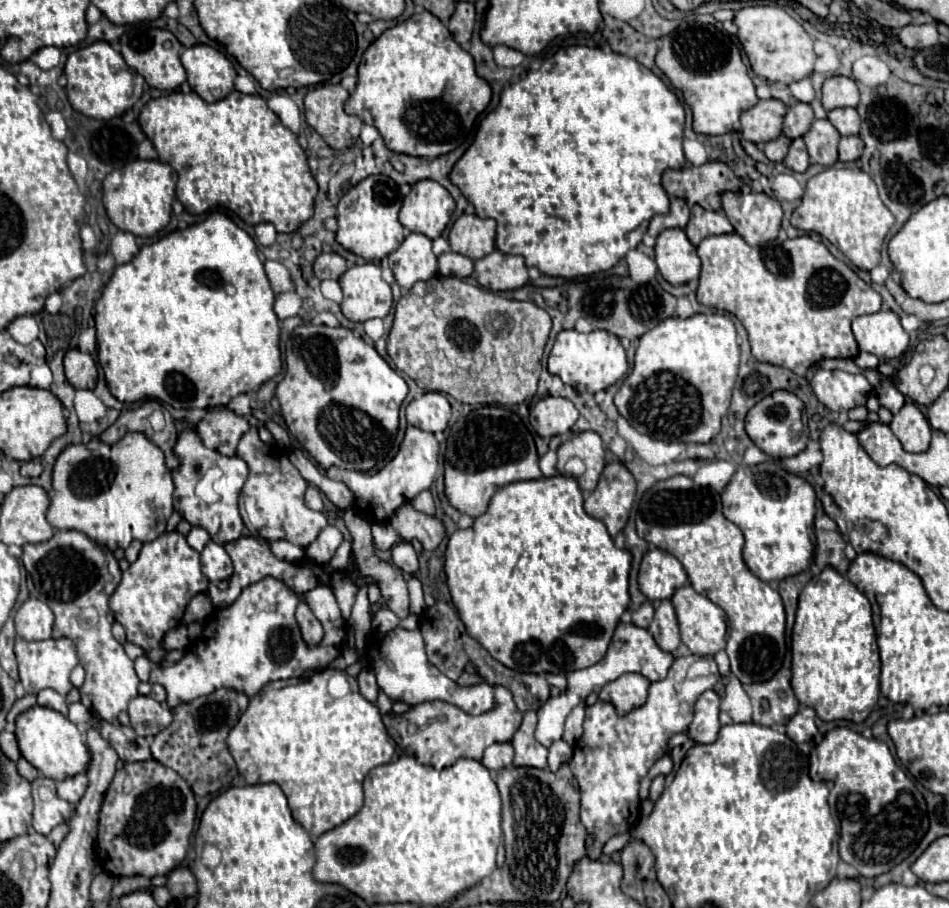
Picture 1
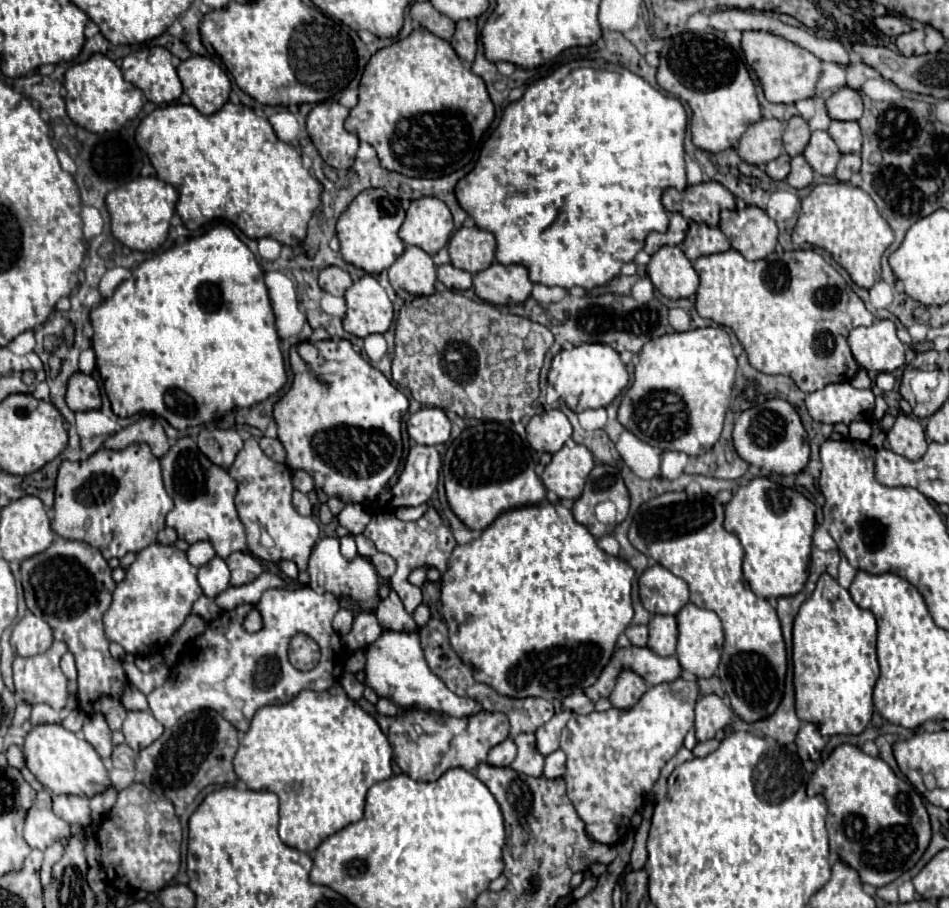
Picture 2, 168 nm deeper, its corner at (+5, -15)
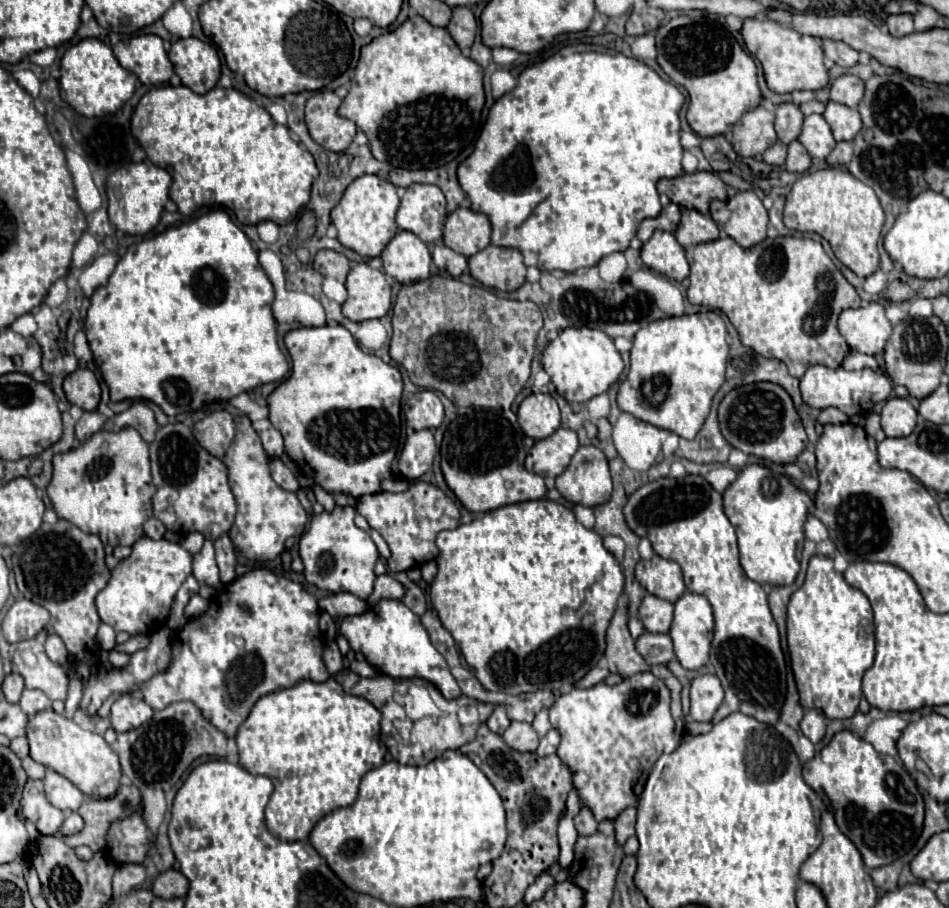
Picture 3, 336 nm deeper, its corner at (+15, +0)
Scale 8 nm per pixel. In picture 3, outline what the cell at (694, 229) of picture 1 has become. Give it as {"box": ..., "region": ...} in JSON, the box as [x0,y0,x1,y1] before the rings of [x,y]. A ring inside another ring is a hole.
{"box":[674,208,718,248],"region":[[[682,208],[682,220],[674,236],[684,248],[700,242],[712,242],[718,238],[718,224],[710,216],[704,216],[696,210]]]}

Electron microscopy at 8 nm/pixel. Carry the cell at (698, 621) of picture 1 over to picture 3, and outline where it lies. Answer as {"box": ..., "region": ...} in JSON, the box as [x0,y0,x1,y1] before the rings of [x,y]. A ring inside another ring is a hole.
{"box":[670,592,714,670],"region":[[[684,592],[678,598],[678,602],[674,604],[674,622],[672,622],[672,628],[670,628],[674,652],[676,652],[676,656],[678,656],[678,660],[684,668],[700,670],[708,662],[712,632],[714,632],[714,616],[712,616],[710,602],[700,594]]]}

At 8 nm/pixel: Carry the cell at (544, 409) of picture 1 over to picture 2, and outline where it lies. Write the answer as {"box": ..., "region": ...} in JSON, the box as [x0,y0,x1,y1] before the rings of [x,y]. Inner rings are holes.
{"box":[526,409,572,453],"region":[[[560,409],[544,411],[540,417],[534,415],[526,427],[528,443],[536,451],[556,453],[566,439],[572,435],[572,425]]]}

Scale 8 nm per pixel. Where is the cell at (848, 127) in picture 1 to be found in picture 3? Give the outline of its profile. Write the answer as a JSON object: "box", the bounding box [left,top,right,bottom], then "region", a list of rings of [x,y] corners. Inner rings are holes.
{"box":[824,102,862,142],"region":[[[828,102],[826,104],[824,118],[828,120],[836,142],[852,140],[862,130],[862,118],[860,118],[858,110],[848,108],[844,104],[838,104],[838,102]]]}

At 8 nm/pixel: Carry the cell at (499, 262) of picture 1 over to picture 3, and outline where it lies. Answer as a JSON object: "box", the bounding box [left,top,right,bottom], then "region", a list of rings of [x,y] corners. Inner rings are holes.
{"box":[468,244,526,292],"region":[[[490,244],[468,258],[470,274],[484,286],[500,292],[518,290],[526,282],[526,266],[516,248]]]}

